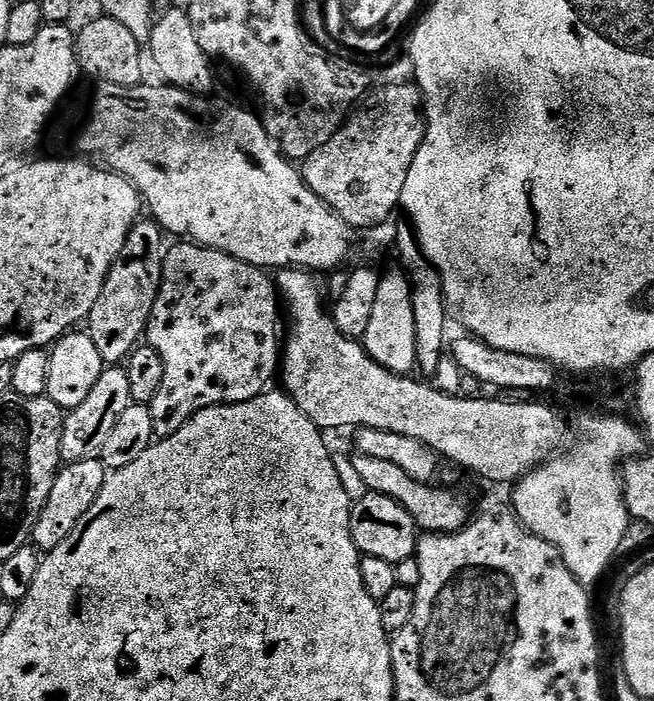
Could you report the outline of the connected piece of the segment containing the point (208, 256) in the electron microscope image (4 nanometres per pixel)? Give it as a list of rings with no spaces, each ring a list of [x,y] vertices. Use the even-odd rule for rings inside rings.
[[[176,242],[176,245],[167,249],[163,261],[163,283],[157,294],[156,304],[153,306],[152,316],[149,318],[146,331],[147,343],[155,350],[164,362],[164,377],[161,388],[154,395],[150,407],[154,418],[154,430],[157,437],[172,436],[194,414],[219,404],[241,404],[253,400],[269,391],[272,379],[277,379],[278,369],[282,364],[282,332],[276,329],[276,304],[278,308],[278,289],[273,277],[265,269],[256,268],[252,264],[242,262],[225,252],[213,248],[203,248],[195,242]]]

